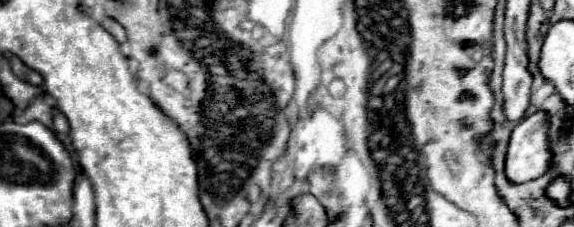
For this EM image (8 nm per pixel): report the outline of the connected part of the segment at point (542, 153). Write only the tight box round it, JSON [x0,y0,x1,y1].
[505,111,553,183]

